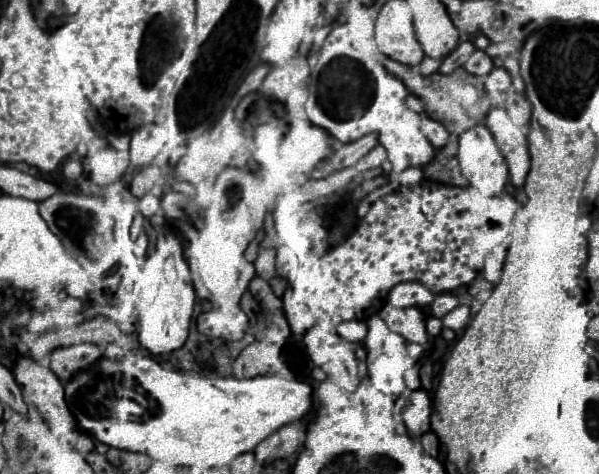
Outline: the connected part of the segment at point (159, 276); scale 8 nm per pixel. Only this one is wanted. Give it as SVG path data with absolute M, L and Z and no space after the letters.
M167 232L157 238L155 252L145 258L141 264L141 274L137 276L141 286L139 300L139 342L151 354L169 354L179 350L189 334L189 324L195 306L195 290L189 274L189 266L183 256L181 240Z

